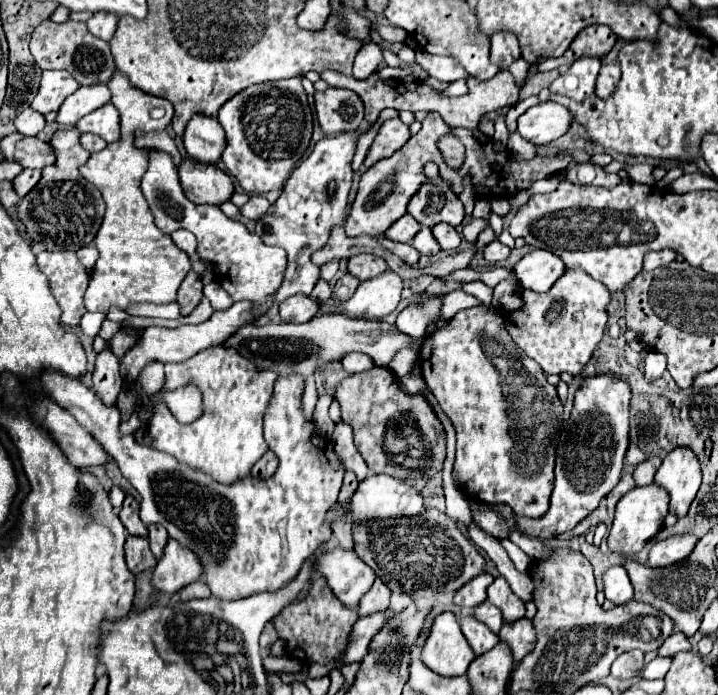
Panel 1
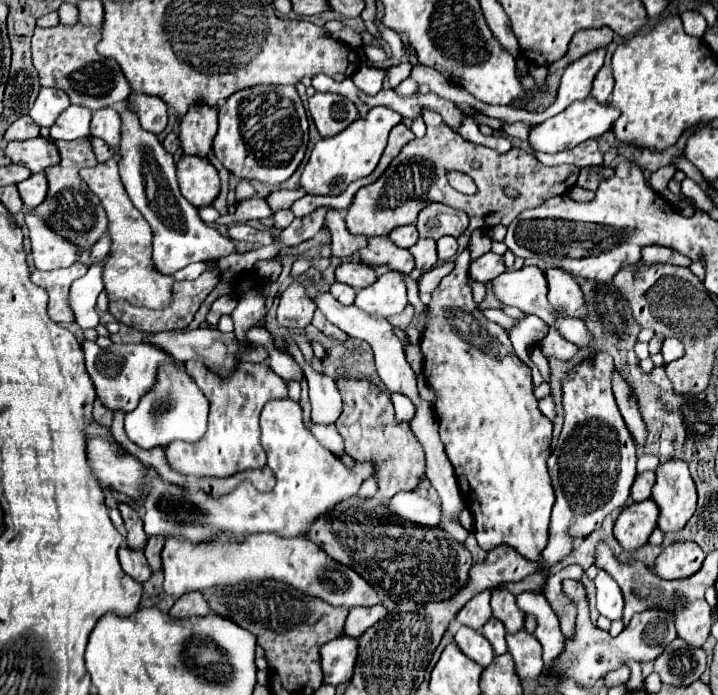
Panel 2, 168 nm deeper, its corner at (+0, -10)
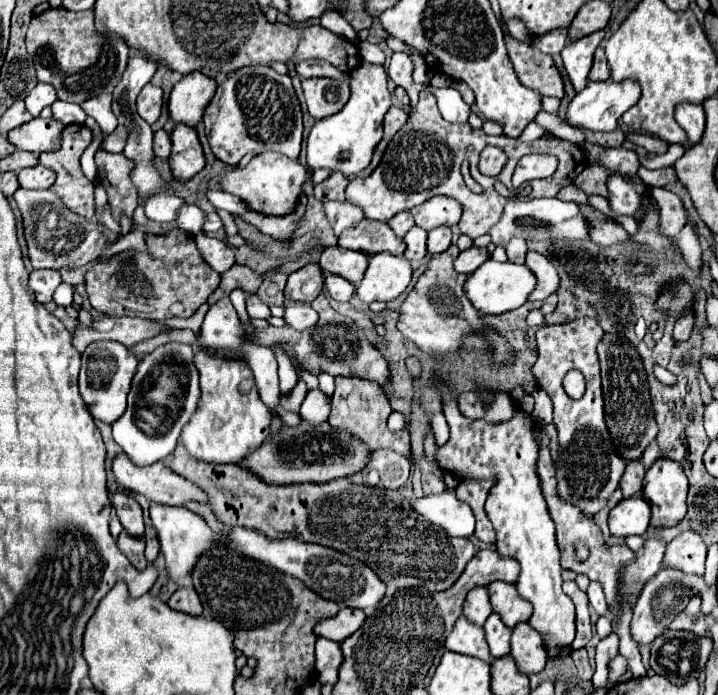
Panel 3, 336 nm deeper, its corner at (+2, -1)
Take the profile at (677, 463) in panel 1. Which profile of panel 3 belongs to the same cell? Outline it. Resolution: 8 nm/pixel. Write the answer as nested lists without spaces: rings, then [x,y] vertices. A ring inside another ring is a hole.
[[[657,459],[645,473],[643,497],[651,505],[651,527],[673,527],[687,513],[687,477],[677,461]]]

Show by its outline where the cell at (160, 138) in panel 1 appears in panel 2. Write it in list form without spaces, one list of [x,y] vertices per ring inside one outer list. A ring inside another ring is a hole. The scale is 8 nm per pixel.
[[[101,108],[93,112],[91,136],[105,140],[109,146],[119,146],[119,114],[115,108]]]

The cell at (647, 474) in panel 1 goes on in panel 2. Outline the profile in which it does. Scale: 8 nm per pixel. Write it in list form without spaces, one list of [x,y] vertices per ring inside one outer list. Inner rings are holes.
[[[643,472],[635,476],[635,482],[631,486],[631,498],[633,502],[643,502],[647,498],[651,498],[651,488],[655,482],[655,474],[653,472]]]

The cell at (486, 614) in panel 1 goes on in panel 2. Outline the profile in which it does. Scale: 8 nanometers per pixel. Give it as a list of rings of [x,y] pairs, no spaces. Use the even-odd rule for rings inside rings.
[[[491,618],[483,628],[481,628],[481,634],[491,642],[495,654],[503,654],[507,652],[507,642],[505,642],[505,626],[497,620],[497,618]]]

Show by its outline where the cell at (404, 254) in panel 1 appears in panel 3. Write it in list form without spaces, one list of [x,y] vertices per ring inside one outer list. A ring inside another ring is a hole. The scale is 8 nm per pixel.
[[[363,219],[357,227],[345,231],[339,237],[339,245],[345,249],[361,251],[365,255],[377,255],[383,251],[393,255],[405,253],[405,243],[397,239],[397,235],[389,229],[389,225],[371,219]]]

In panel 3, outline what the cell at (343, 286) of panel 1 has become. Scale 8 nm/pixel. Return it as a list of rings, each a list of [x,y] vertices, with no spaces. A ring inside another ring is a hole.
[[[327,275],[325,277],[325,287],[327,287],[327,291],[329,291],[329,295],[335,299],[335,301],[349,301],[351,299],[351,295],[353,295],[353,291],[355,291],[355,287],[347,281],[347,279],[343,279],[343,277],[339,277],[339,275]]]

